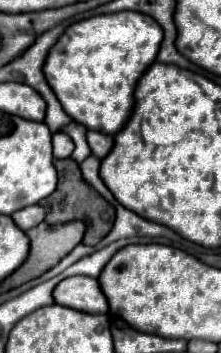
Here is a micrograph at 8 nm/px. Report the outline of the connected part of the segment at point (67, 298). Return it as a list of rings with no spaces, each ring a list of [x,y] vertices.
[[[67,277],[55,291],[53,299],[57,305],[71,307],[83,313],[107,313],[107,299],[93,277]]]

